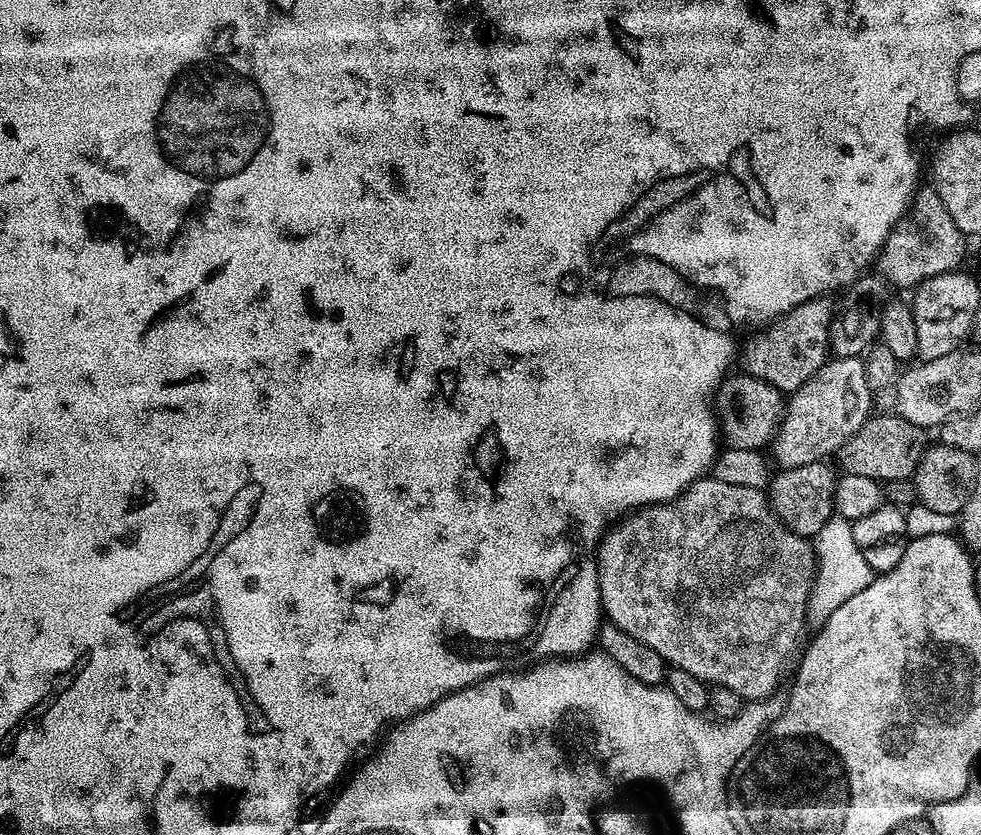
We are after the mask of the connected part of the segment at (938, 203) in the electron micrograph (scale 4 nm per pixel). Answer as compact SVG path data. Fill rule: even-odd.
M921 187L914 197L912 207L893 226L892 233L880 249L879 275L895 287L897 284L900 288L915 289L923 280L957 271L963 265L960 263L964 260L964 243L964 233L958 230L958 226L954 226L954 218L950 218L946 206L942 206L942 198L938 198L935 187Z

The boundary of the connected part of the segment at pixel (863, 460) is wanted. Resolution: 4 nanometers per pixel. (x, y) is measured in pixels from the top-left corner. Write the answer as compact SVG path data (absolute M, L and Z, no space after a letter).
M899 414L873 415L840 447L839 467L850 475L862 475L879 482L913 479L916 467L930 444L924 436L927 436L925 429L914 426L914 422Z

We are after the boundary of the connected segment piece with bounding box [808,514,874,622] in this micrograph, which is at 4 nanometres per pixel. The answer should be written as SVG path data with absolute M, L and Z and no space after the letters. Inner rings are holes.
M834 514L822 526L822 530L814 538L816 550L816 581L812 583L812 594L808 599L808 615L813 621L822 622L846 602L846 598L854 598L858 590L866 590L866 586L874 579L872 568L862 558L862 550L854 543L852 521Z

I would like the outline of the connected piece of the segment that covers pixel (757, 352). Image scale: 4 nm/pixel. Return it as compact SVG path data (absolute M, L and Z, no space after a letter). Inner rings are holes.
M821 298L802 302L802 306L794 306L779 320L759 331L748 344L748 349L744 352L744 364L747 375L756 377L757 380L764 380L770 386L774 386L781 394L791 394L796 392L818 370L830 359L830 341L832 338L832 321L834 319L834 304L832 308L831 299Z

